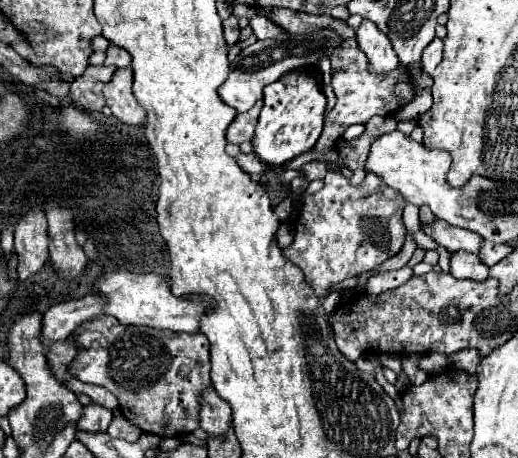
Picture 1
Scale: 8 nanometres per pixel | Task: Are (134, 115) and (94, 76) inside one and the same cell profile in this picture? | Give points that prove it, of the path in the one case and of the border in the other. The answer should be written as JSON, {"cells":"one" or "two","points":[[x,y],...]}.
{"cells":"two","points":[[105,105],[103,88],[104,85],[107,85],[111,81],[112,75],[116,72],[117,68]]}

